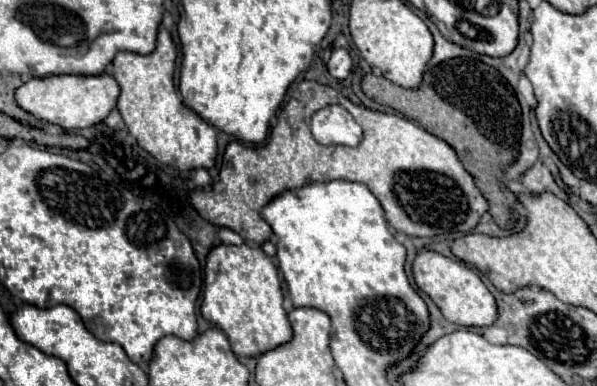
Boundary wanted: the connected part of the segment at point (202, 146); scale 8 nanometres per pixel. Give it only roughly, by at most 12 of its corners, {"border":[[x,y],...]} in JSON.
{"border":[[164,26],[146,56],[118,52],[118,110],[178,170],[212,168],[216,130],[174,88]]}

